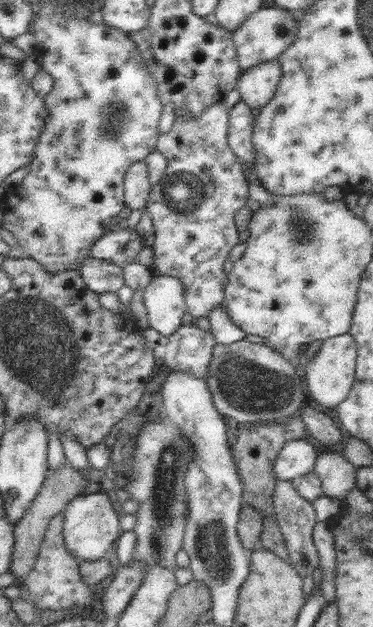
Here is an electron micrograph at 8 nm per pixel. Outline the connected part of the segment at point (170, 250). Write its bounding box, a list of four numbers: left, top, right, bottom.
[148,102,251,321]

